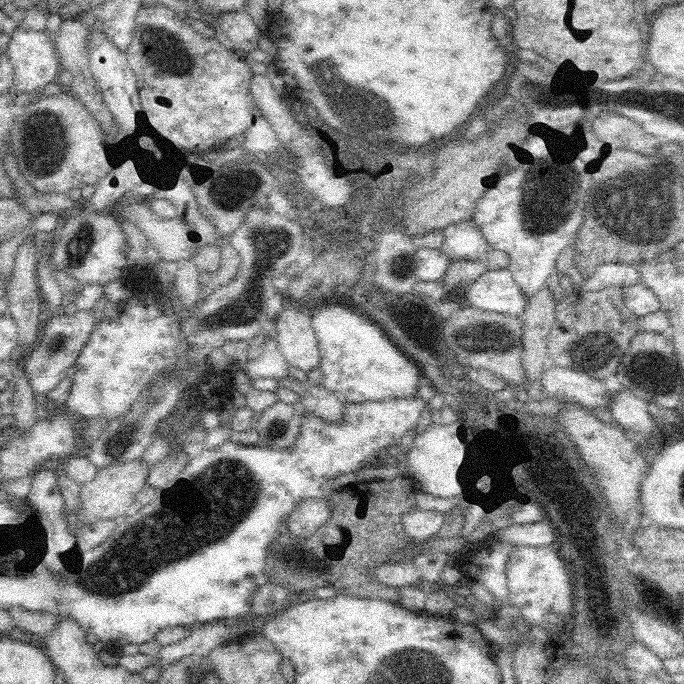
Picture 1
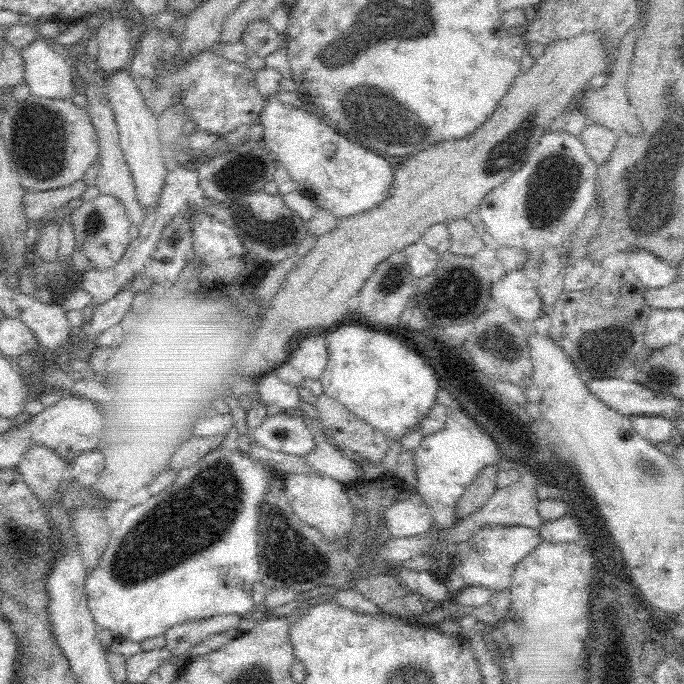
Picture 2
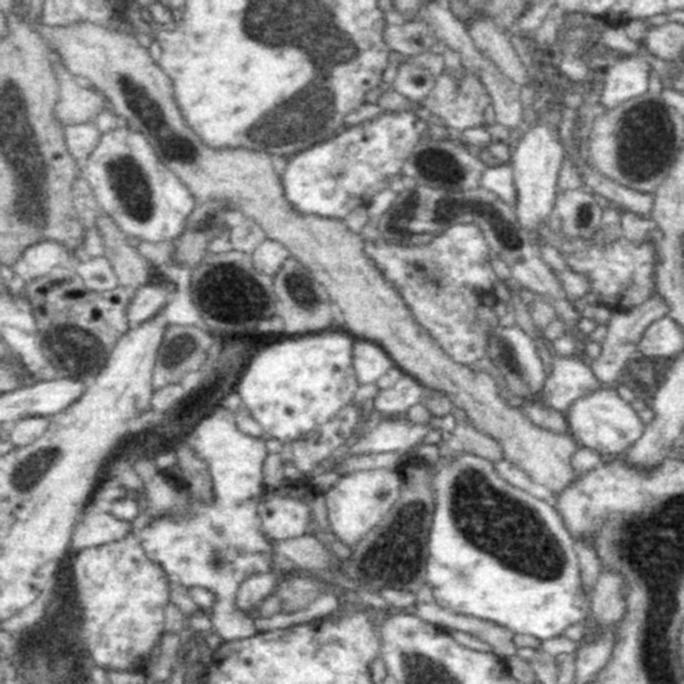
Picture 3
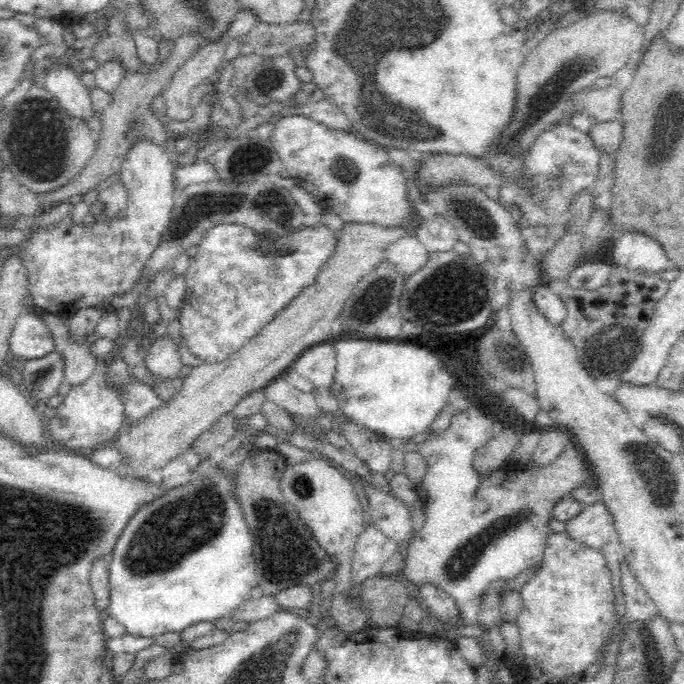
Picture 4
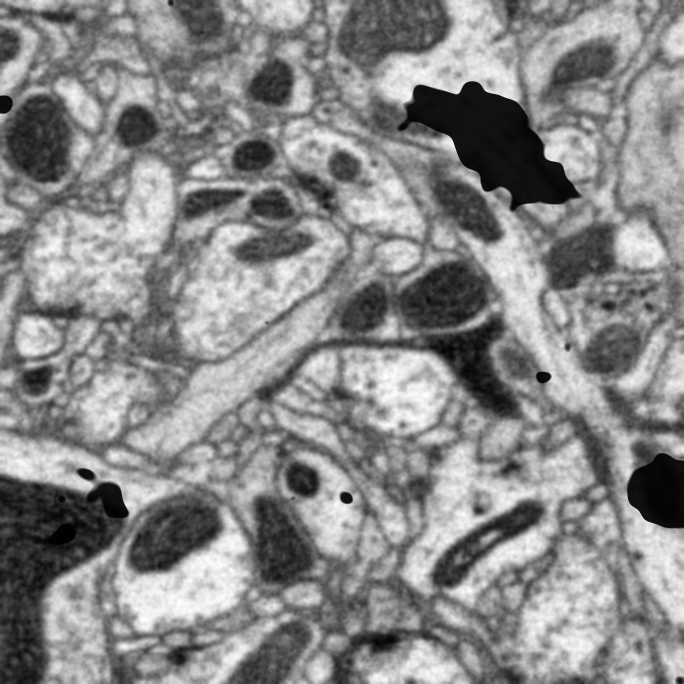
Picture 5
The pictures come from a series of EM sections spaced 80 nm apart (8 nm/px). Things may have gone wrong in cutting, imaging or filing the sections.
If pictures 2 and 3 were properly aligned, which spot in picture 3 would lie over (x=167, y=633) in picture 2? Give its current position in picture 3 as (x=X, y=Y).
(x=516, y=633)

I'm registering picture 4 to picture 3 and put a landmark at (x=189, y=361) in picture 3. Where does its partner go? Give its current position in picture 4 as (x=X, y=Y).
(x=494, y=361)

